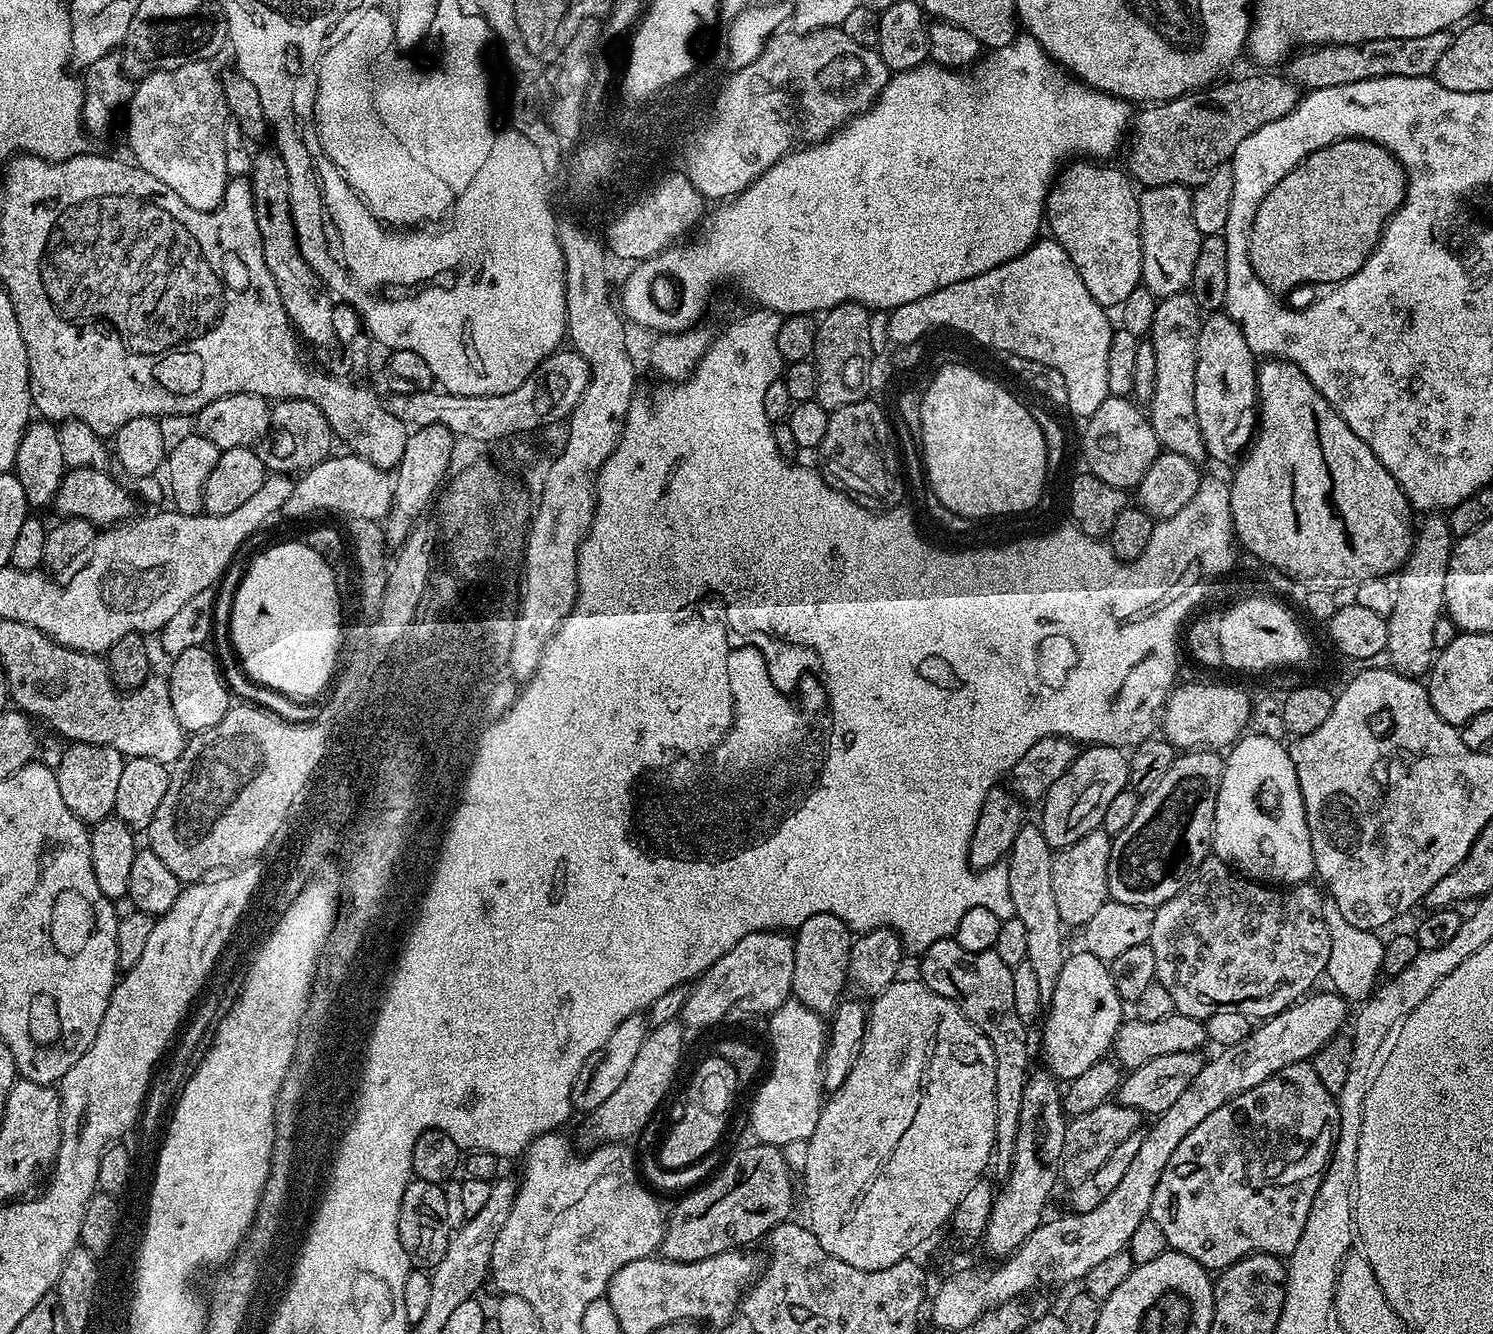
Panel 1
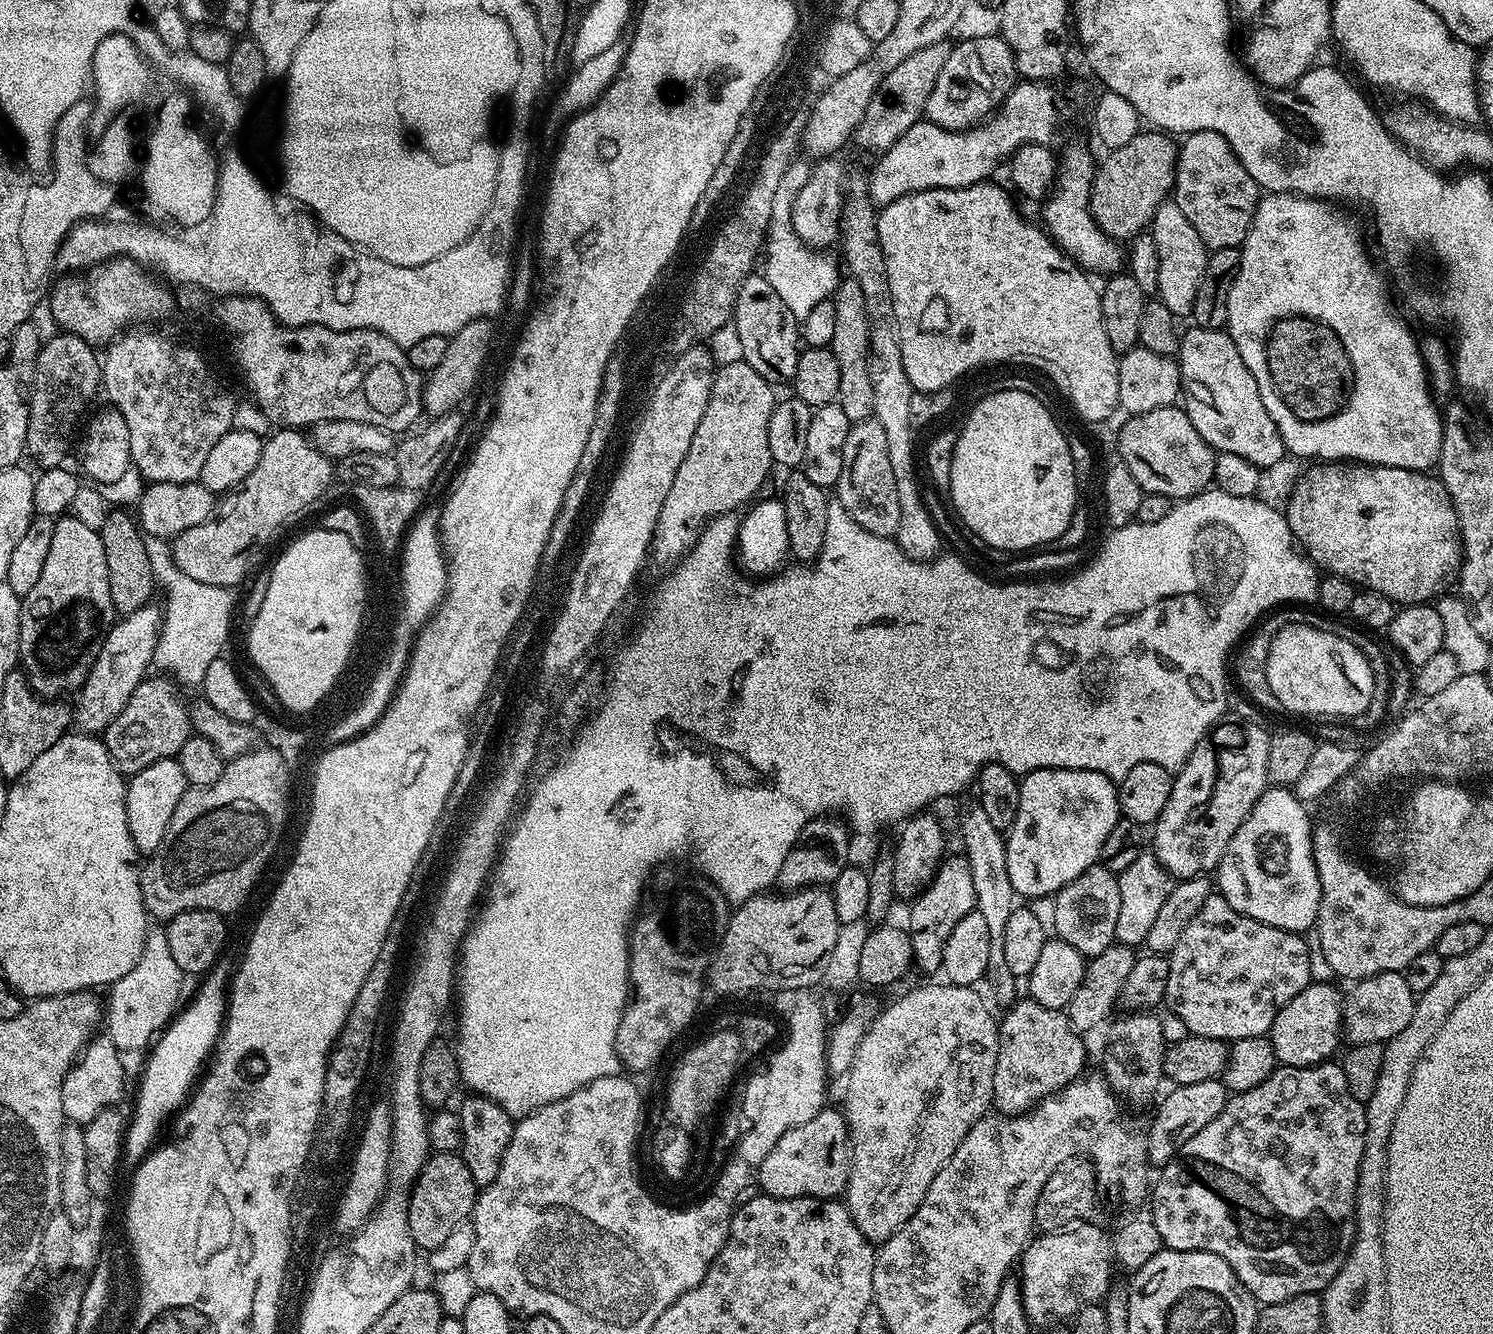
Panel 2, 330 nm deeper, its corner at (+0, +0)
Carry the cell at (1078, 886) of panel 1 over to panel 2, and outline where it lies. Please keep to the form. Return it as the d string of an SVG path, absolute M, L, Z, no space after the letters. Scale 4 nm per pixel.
M1097 862L1082 874L1078 874L1078 878L1074 878L1074 882L1066 885L1061 892L1056 893L1056 905L1052 908L1055 935L1070 942L1070 946L1074 946L1074 950L1081 952L1085 958L1098 956L1116 943L1118 906L1121 902L1122 894L1117 873L1106 870Z

